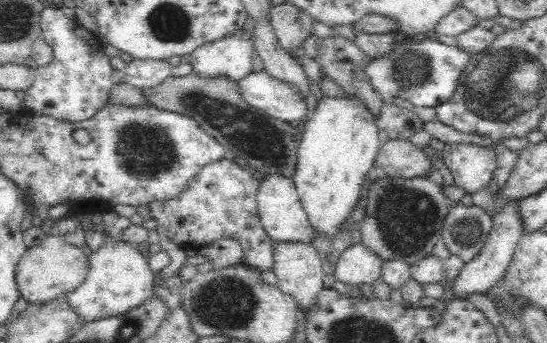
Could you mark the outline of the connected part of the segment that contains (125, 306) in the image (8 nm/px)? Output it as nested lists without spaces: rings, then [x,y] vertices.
[[[113,209],[101,214],[102,225],[99,231],[102,233],[102,244],[89,256],[88,273],[84,282],[73,292],[67,294],[68,303],[75,311],[78,311],[87,323],[99,321],[111,316],[120,316],[136,306],[142,306],[155,296],[155,273],[151,269],[149,257],[142,254],[136,243],[131,243],[126,238],[126,230],[130,226],[129,218],[119,216]]]

